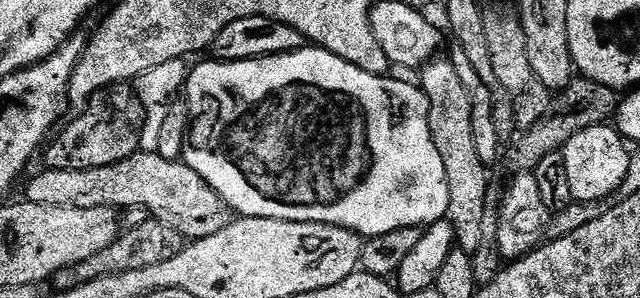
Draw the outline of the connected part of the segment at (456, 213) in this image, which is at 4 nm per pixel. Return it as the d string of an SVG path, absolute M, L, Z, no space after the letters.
M436 57L422 68L421 86L427 94L429 105L429 133L433 137L433 145L437 145L437 153L441 153L441 162L445 165L445 181L449 181L449 209L446 222L450 223L458 250L472 253L477 249L480 240L481 221L484 220L485 195L489 186L487 180L488 164L481 161L477 153L477 141L473 141L473 105L471 90L457 77L457 69L450 58Z

